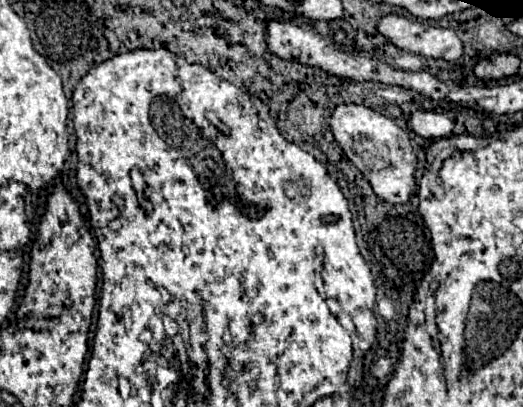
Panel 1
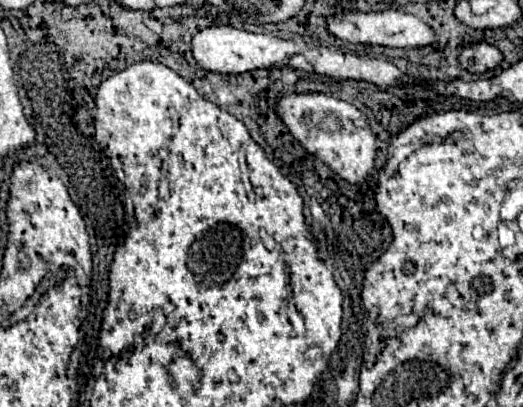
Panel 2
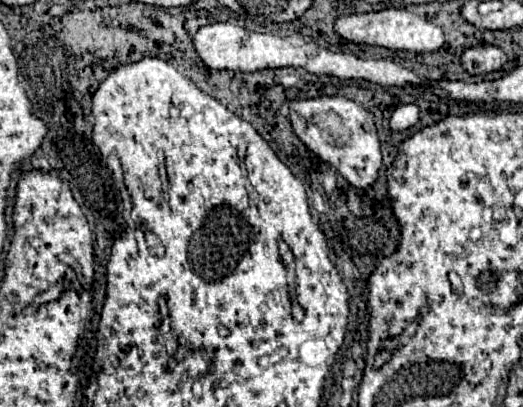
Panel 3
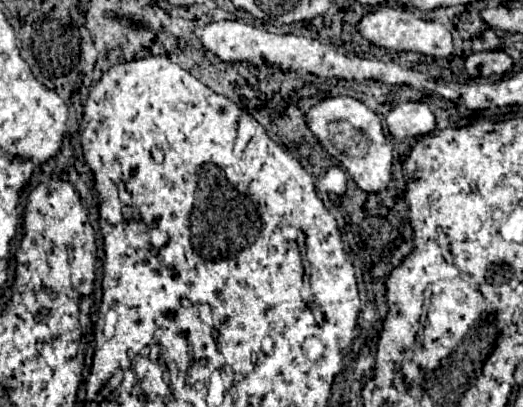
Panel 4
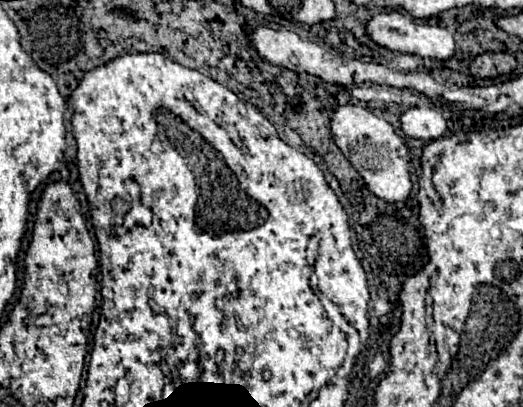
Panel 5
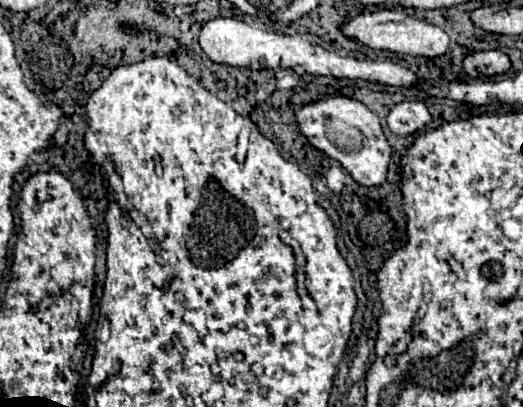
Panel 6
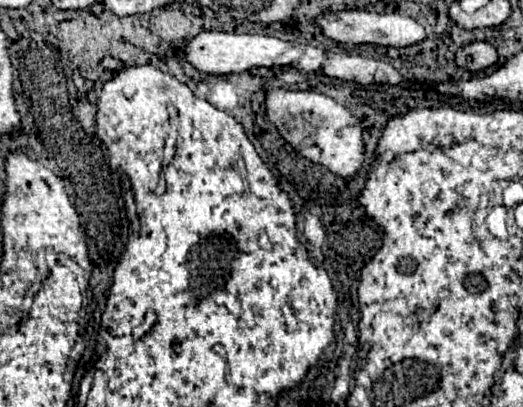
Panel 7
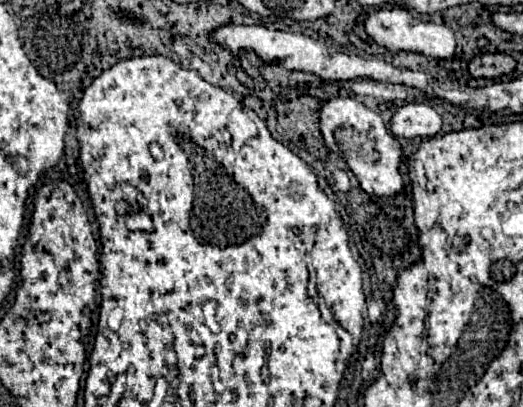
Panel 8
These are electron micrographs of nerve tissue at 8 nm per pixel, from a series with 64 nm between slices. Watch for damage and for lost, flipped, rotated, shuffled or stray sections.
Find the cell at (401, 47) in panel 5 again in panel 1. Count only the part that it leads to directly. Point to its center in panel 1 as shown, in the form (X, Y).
(424, 39)

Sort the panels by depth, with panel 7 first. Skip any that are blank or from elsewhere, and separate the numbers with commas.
7, 2, 3, 6, 4, 8, 5, 1

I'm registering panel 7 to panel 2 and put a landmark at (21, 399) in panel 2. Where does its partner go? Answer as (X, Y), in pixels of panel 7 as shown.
(21, 395)

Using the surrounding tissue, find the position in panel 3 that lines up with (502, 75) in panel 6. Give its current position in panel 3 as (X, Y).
(501, 74)

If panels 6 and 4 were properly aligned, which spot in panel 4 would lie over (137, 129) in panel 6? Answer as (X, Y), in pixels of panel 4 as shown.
(138, 128)

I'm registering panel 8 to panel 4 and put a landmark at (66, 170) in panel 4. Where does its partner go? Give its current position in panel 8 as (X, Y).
(66, 170)

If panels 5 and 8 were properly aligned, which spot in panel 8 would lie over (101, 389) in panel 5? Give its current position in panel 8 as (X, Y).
(101, 388)

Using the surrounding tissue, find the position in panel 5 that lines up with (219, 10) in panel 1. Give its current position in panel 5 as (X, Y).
(216, 12)

